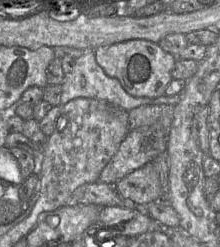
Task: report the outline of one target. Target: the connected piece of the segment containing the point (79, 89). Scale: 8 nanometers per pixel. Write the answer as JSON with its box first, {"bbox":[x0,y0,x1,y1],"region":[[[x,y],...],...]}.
{"bbox":[59,51,180,111],"region":[[[84,51],[81,56],[76,58],[73,70],[70,73],[65,74],[61,87],[62,93],[59,105],[61,107],[76,98],[94,98],[106,101],[125,111],[130,111],[141,105],[170,104],[175,106],[180,101],[180,94],[173,96],[163,95],[157,98],[131,96],[124,90],[117,79],[105,74],[103,69],[98,65],[93,51]]]}

